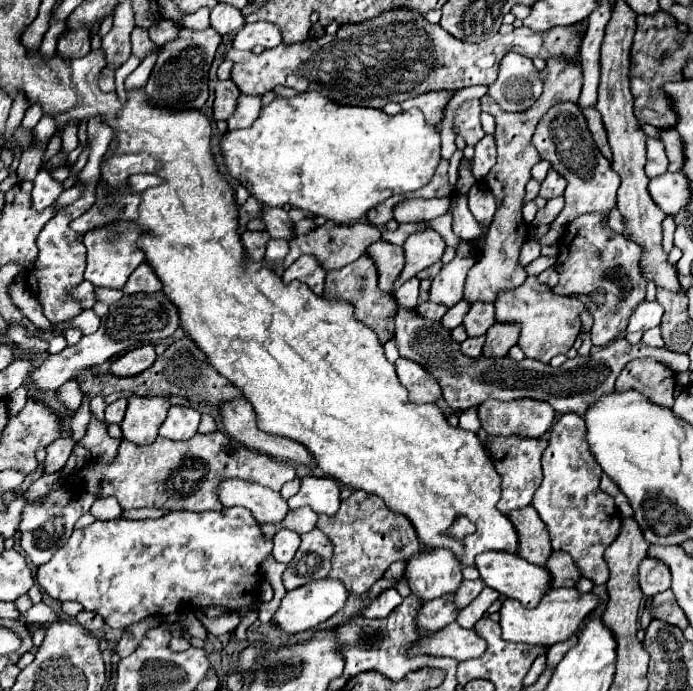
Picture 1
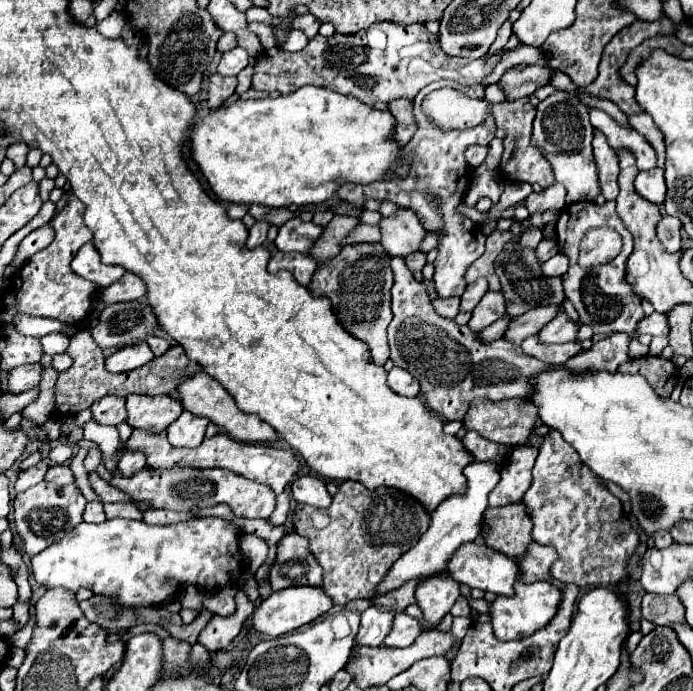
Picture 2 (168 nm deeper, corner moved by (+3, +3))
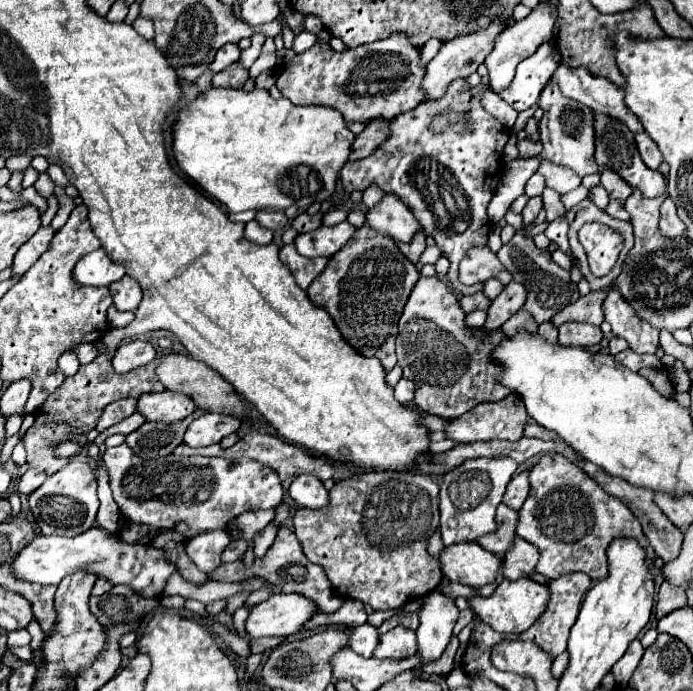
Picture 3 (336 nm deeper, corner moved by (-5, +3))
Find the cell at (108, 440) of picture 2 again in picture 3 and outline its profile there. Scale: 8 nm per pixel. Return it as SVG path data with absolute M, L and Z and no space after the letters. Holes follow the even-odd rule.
M126 443L118 447L110 447L102 453L102 461L108 469L110 487L114 491L114 501L130 523L142 523L156 529L174 529L176 525L184 523L188 527L186 539L192 539L200 533L226 529L226 525L244 511L256 509L272 509L282 503L282 485L278 473L266 465L260 465L254 459L238 459L228 461L222 457L178 457L166 455L156 459L140 459Z

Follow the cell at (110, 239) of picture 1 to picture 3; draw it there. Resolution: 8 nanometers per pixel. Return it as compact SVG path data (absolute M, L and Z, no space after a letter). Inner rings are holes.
M102 247L82 257L74 269L74 279L80 285L110 285L124 275L124 267L110 261Z

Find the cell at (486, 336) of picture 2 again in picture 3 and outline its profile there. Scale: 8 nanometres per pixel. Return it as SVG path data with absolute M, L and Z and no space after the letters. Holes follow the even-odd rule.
M520 309L518 313L514 313L504 325L502 325L502 331L506 335L510 333L518 333L518 329L530 329L530 331L536 331L538 329L538 323L534 321L534 317L530 313L526 313L526 309Z

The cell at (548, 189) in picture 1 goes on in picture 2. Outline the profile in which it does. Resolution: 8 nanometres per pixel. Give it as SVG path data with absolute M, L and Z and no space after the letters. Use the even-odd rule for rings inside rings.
M552 183L548 185L546 189L538 191L538 193L530 193L526 197L526 207L530 213L536 213L536 211L546 211L546 209L562 209L564 207L564 195L566 195L566 189L562 183Z

